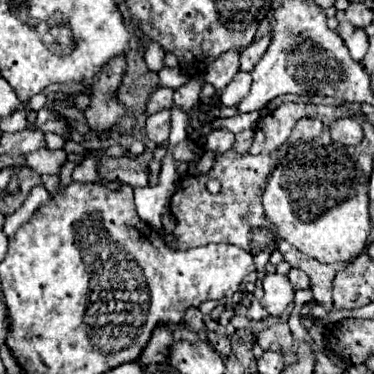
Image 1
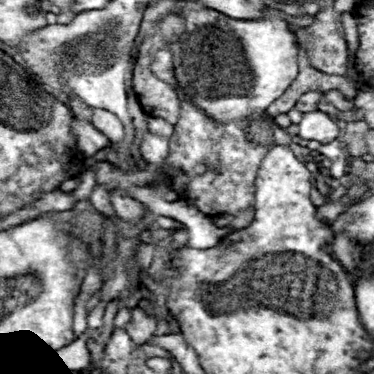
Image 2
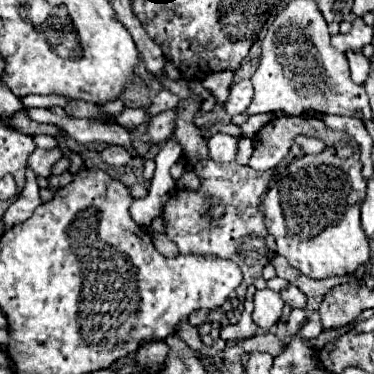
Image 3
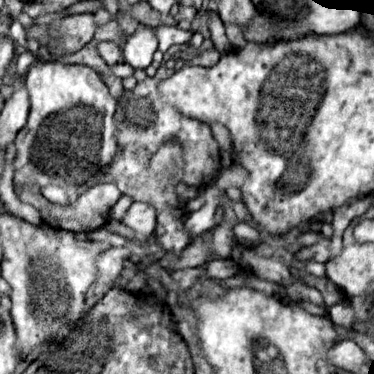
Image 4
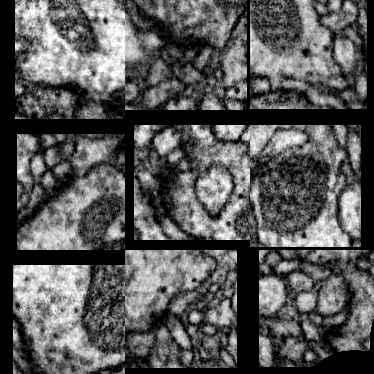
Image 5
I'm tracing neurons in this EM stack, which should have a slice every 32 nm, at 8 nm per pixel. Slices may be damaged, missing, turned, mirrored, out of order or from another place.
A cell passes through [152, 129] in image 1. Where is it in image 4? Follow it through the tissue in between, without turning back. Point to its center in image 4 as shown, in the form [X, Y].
[196, 253]

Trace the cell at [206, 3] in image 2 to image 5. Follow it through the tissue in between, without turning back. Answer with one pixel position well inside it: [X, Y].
[352, 206]

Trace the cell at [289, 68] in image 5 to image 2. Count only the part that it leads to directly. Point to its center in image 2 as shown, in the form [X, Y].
[91, 55]

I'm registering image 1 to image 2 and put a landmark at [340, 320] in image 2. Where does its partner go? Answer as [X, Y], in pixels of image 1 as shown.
[92, 355]

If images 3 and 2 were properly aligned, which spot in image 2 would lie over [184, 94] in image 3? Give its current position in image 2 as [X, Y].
[95, 176]

